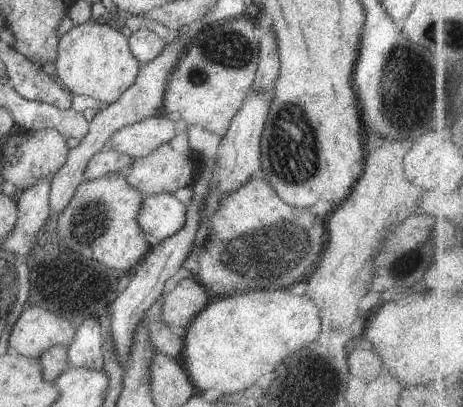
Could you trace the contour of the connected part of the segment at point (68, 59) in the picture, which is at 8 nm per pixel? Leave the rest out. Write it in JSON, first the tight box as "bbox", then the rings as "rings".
{"bbox":[54,20,142,105],"rings":[[[104,20],[97,23],[88,21],[72,27],[60,37],[54,77],[70,93],[82,94],[109,105],[134,84],[142,67],[139,63],[130,52],[129,38],[120,30],[112,28]]]}

